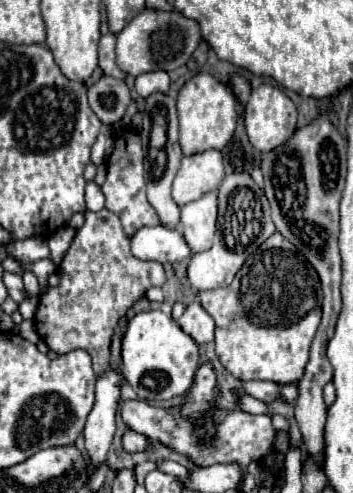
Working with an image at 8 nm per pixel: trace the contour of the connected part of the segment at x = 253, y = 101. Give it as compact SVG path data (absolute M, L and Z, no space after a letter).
M261 84L255 88L249 96L249 102L245 106L245 130L249 136L249 142L259 152L271 152L273 148L281 146L289 136L293 136L297 128L297 108L291 102L291 98L273 84Z

